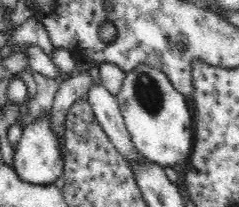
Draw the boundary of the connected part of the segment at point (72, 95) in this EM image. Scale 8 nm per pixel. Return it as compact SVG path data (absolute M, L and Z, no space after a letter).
M97 66L89 73L78 74L74 73L72 76L60 80L60 87L58 87L54 103L51 109L51 124L52 127L57 131L59 139L61 139L61 151L65 151L65 139L64 139L64 119L66 119L66 113L68 113L68 106L66 104L84 97L88 87L92 83L101 83L100 76L98 76Z

